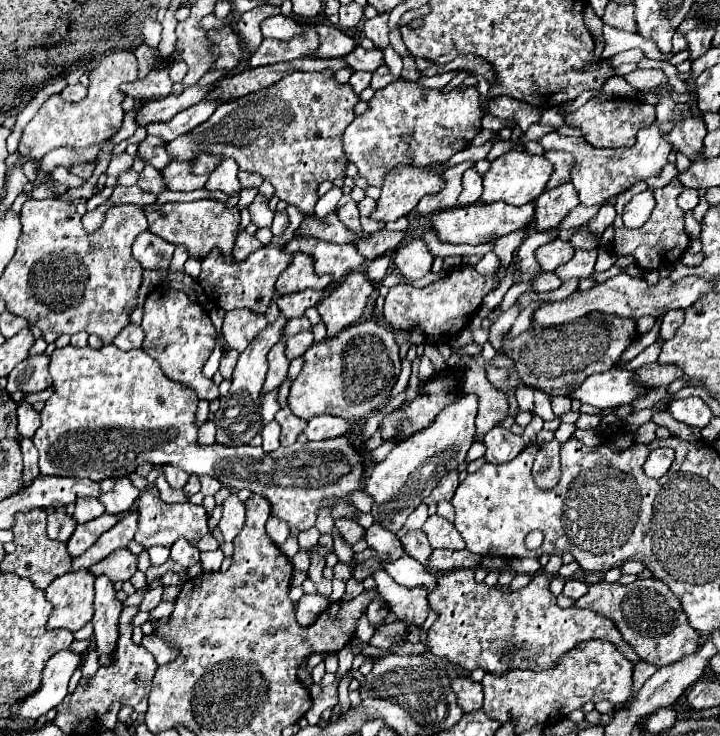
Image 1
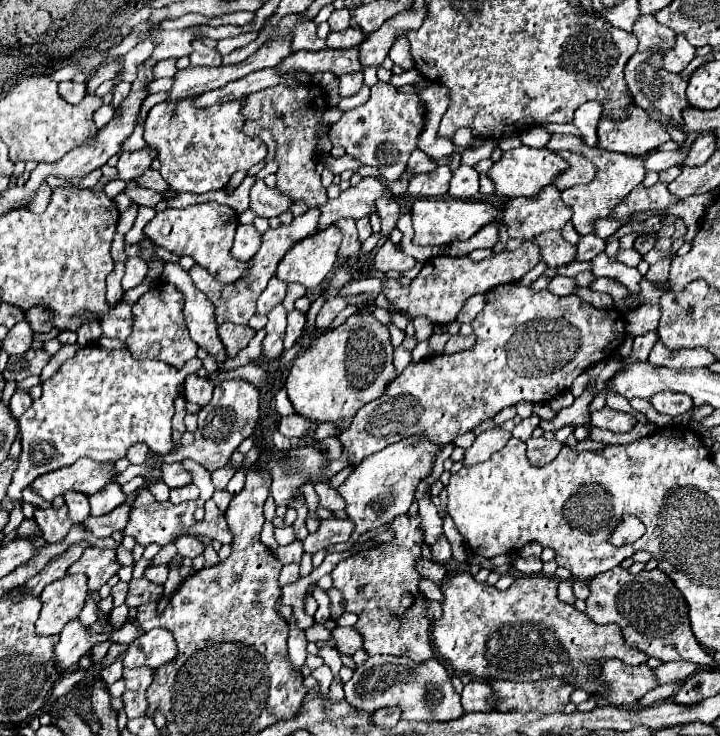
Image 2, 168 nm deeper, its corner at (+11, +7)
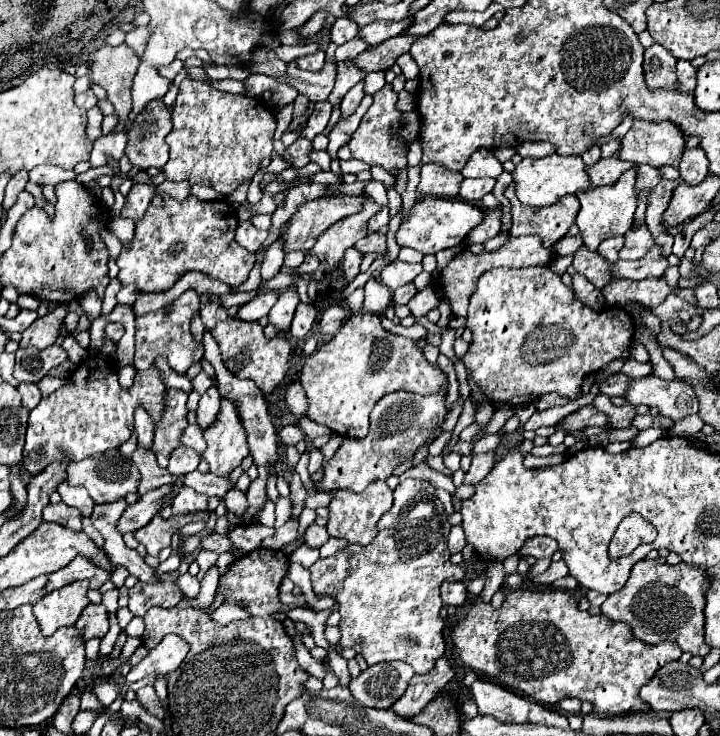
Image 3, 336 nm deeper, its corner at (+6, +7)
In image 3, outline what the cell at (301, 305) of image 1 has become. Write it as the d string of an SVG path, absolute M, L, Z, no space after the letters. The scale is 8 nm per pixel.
M262 290L256 298L252 298L248 304L244 304L238 312L238 318L242 320L260 320L262 316L268 316L270 308L274 306L274 302L278 300L278 292L276 290Z

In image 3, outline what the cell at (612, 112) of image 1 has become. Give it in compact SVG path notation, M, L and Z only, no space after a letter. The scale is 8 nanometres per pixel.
M636 120L628 134L620 140L618 158L634 164L650 164L650 166L666 166L672 164L678 168L678 162L684 152L686 136L674 128L670 122L650 124Z

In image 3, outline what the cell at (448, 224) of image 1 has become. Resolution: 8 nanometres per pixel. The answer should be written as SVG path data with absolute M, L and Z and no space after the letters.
M426 196L418 200L412 210L408 212L406 220L402 222L400 230L396 232L396 242L400 246L414 248L422 254L436 254L438 250L458 246L472 228L476 228L484 220L486 212L474 204L462 202L462 200L448 200L448 198L432 198Z

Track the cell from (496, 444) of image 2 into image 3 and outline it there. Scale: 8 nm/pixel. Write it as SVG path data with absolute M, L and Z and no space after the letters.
M496 452L472 454L472 464L470 464L470 470L466 472L464 484L476 484L476 482L480 482L492 470L494 460L496 460Z

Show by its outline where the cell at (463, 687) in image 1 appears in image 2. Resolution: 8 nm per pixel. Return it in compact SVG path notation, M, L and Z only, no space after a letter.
M483 680L469 682L461 692L461 704L465 712L493 712L495 710L495 704L491 702L493 698L495 690Z

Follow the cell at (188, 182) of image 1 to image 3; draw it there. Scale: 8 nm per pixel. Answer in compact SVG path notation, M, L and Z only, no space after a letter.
M134 184L128 198L126 198L126 204L124 204L120 216L130 218L134 222L142 220L142 216L146 214L146 210L152 202L152 196L154 196L154 186L152 184Z

